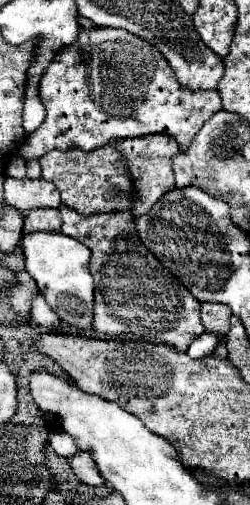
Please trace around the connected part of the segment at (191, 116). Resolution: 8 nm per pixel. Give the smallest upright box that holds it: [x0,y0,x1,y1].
[21,28,221,162]

